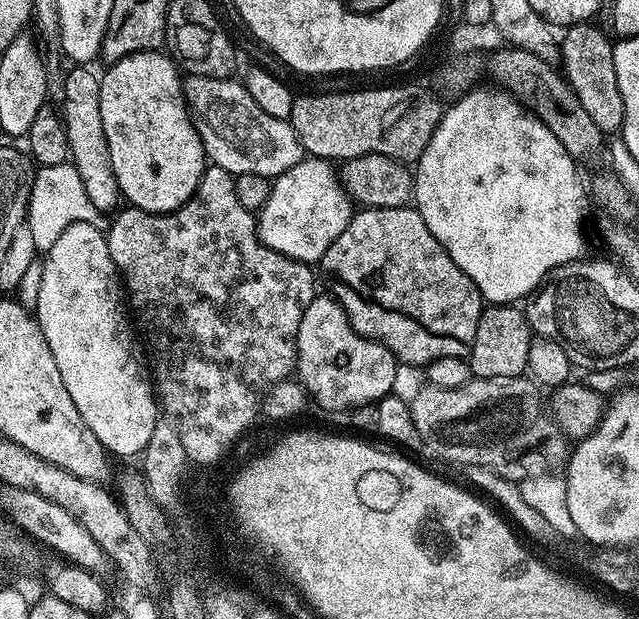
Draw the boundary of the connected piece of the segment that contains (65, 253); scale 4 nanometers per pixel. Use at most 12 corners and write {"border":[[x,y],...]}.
{"border":[[107,236],[43,254],[34,316],[109,454],[150,443],[158,401],[128,357]]}

